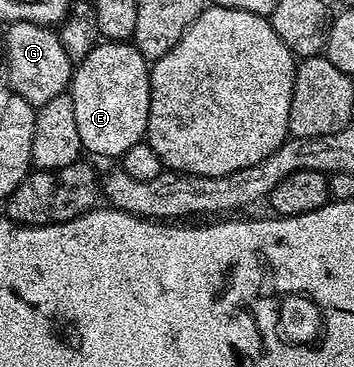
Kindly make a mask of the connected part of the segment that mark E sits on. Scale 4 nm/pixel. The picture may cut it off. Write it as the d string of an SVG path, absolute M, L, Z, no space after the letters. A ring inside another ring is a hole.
M104 41L75 66L70 92L74 103L74 120L78 123L78 139L85 154L120 159L126 151L130 151L130 147L134 147L134 143L145 140L150 111L149 72L149 62L136 50L135 44L126 41Z

